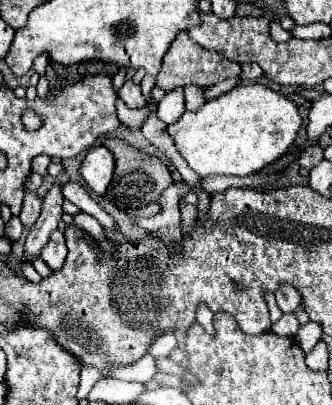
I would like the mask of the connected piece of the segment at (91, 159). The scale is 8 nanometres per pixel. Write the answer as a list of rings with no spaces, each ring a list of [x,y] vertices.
[[[97,146],[87,152],[87,156],[79,168],[79,174],[91,192],[105,194],[105,190],[113,178],[113,168],[115,168],[113,154],[105,146]]]

